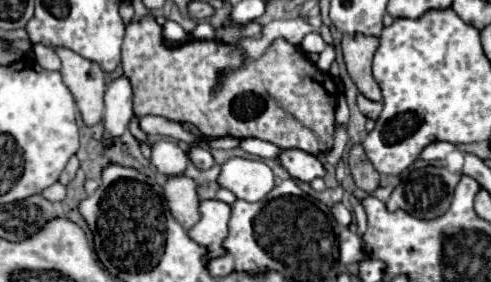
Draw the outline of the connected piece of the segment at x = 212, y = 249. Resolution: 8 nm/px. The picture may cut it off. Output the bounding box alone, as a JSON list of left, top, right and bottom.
[189,200,231,258]

